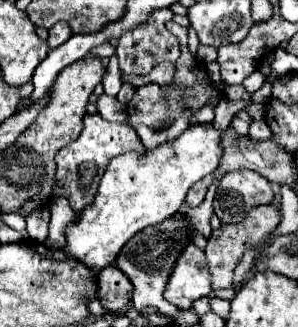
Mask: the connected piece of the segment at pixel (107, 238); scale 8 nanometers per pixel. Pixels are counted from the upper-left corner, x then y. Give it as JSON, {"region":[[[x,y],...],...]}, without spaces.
{"region":[[[197,124],[189,126],[173,142],[167,142],[155,150],[115,156],[101,176],[93,202],[77,212],[75,222],[65,228],[63,252],[91,270],[111,266],[121,248],[137,232],[141,232],[145,226],[153,226],[169,216],[175,216],[187,196],[187,190],[217,170],[223,154],[219,140],[221,132],[211,124]]]}

